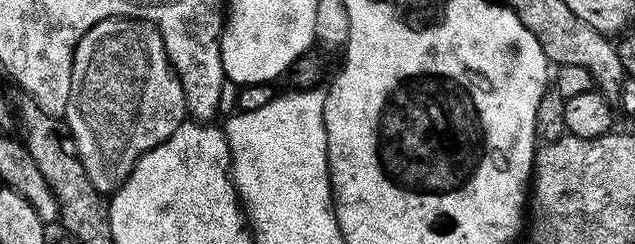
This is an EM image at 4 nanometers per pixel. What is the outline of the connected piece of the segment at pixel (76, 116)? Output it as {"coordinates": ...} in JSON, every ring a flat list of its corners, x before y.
{"coordinates":[[104,19,95,24,73,50,71,93,65,98,63,119,73,135,83,169,87,169,87,177,91,177,91,185,95,185,101,195,112,196,125,182,139,157,167,141,187,119,185,94,165,56,165,39,160,31,141,19]]}

